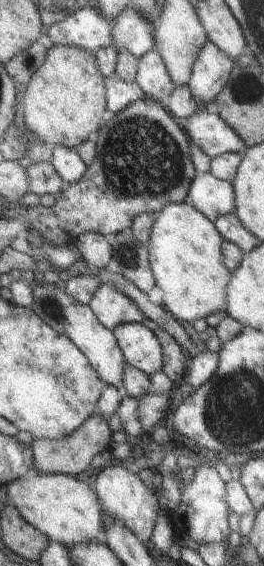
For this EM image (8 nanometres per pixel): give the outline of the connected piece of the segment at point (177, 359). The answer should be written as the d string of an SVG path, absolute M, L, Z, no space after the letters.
M157 327L153 332L161 347L163 366L161 372L172 382L178 383L185 374L186 358L181 347L163 329Z

